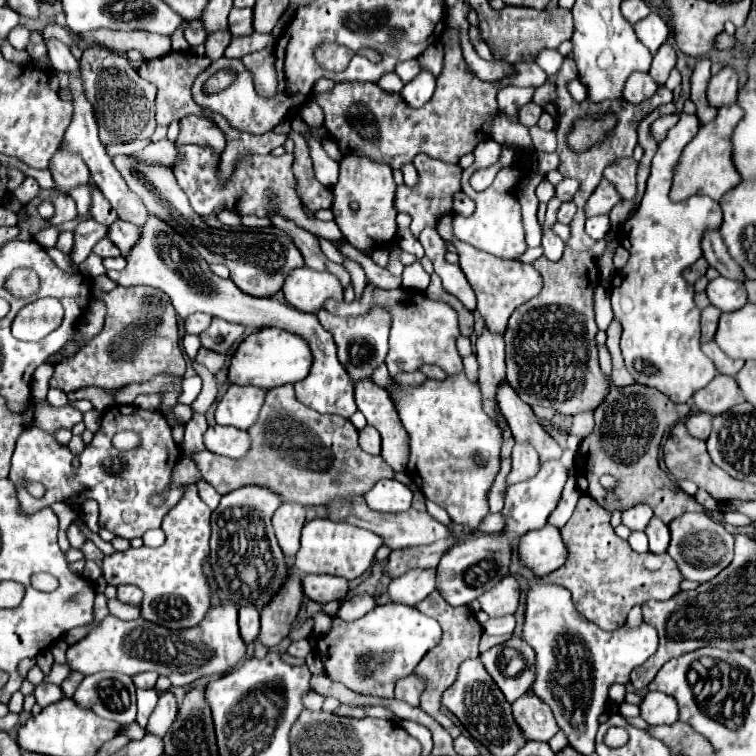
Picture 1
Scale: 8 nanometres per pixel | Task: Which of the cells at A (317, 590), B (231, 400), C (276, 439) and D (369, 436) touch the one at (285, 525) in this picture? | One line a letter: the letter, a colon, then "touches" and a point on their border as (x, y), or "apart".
A: apart
B: apart
C: touches (295, 501)
D: apart

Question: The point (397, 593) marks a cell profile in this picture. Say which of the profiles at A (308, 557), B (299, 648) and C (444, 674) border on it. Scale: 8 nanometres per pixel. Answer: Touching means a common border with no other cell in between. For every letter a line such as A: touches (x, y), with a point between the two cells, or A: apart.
A: apart
B: apart
C: touches (425, 597)

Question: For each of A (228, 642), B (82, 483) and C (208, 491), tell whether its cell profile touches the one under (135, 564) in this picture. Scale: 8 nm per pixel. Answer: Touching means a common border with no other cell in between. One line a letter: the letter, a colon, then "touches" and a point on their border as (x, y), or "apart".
A: touches (175, 629)
B: touches (172, 507)
C: touches (202, 499)

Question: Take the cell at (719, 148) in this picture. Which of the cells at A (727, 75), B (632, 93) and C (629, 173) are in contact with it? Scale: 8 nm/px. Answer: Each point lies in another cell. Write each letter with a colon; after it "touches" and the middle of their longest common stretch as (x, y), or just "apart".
A: touches (727, 105)
B: apart
C: apart

